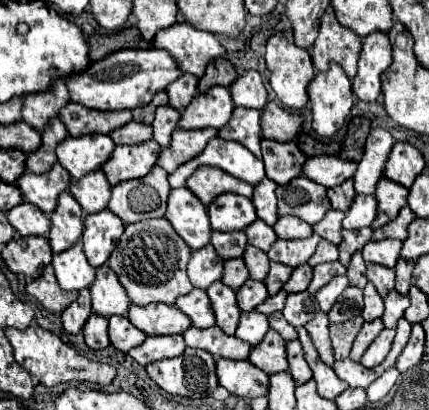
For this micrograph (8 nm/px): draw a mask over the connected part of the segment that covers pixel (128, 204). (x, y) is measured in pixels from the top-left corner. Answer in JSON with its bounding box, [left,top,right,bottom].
[109,165,169,225]

